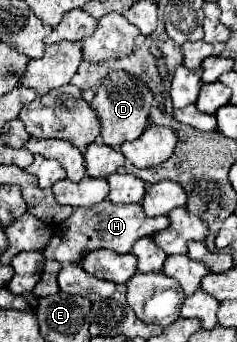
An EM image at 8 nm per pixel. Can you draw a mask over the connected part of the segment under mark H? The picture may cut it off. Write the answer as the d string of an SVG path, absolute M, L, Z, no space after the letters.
M110 199L86 209L74 209L72 217L56 227L52 241L44 249L46 259L56 259L60 263L76 263L84 251L90 249L110 249L116 253L130 253L134 241L140 237L154 235L170 225L168 217L148 217L142 211L142 205L114 205Z

